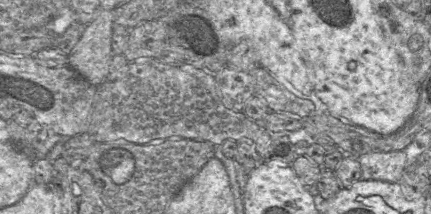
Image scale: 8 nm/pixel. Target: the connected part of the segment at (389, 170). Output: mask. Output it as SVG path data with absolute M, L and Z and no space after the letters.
M374 151L360 156L361 180L379 180L399 183L406 167L406 153L401 151Z

